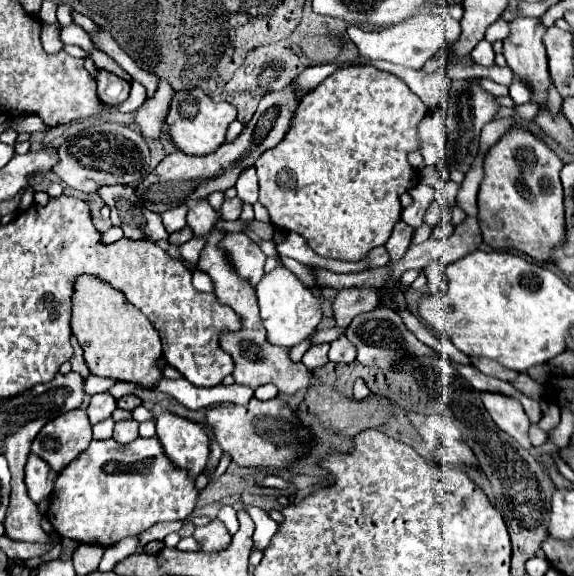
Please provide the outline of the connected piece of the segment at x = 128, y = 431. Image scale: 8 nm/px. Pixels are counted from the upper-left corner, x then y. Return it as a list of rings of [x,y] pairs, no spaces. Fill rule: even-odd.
[[[121,420],[121,422],[115,422],[113,438],[115,438],[117,442],[121,442],[121,444],[133,442],[133,438],[139,436],[137,428],[139,428],[139,422],[137,422],[137,420]]]

